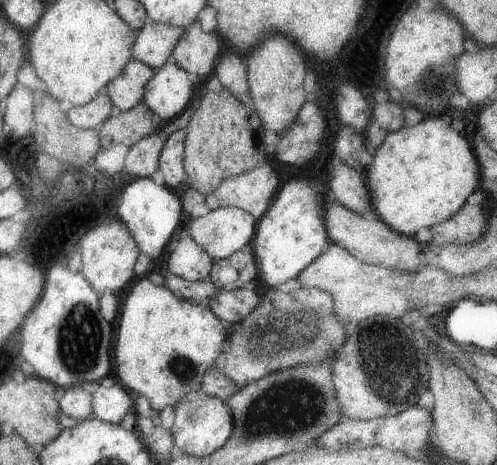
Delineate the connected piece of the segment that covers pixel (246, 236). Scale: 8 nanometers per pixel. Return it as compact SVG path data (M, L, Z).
M226 207L200 218L190 218L186 230L194 242L217 261L251 245L256 236L256 225L256 218L245 210Z

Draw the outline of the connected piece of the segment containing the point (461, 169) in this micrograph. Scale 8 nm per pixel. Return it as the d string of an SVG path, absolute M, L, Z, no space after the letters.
M397 97L383 104L373 103L372 121L376 120L387 136L377 149L371 149L372 164L364 173L378 217L392 230L415 238L420 228L450 220L466 198L481 188L481 174L475 151L463 133L451 127L448 118L425 116L420 123L405 127L404 107Z

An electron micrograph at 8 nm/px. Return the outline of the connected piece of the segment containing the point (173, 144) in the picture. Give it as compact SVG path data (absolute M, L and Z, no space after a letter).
M184 128L176 130L166 138L163 143L160 158L159 169L164 174L164 182L169 187L176 188L182 182L185 182L184 155L186 130Z

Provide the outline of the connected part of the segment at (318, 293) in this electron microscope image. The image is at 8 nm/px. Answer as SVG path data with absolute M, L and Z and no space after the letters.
M296 286L290 292L271 289L260 299L256 310L252 310L242 322L235 324L235 332L229 336L228 346L230 350L222 353L221 359L217 360L216 367L222 374L226 374L236 386L241 389L246 384L256 382L272 372L286 370L298 364L318 364L326 360L332 352L337 352L347 339L348 330L344 324L340 324L334 316L334 298L318 288L306 288Z

